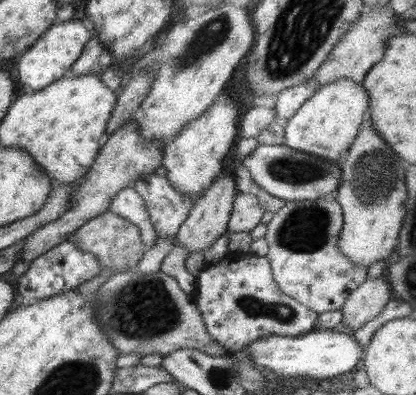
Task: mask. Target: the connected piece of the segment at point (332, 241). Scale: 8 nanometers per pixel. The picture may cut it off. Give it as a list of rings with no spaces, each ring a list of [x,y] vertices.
[[[331,193],[319,199],[287,201],[274,215],[266,218],[267,231],[264,236],[268,243],[266,258],[270,261],[275,283],[287,296],[318,314],[324,311],[340,310],[347,297],[367,279],[369,266],[355,265],[338,248],[343,222],[342,207]]]

